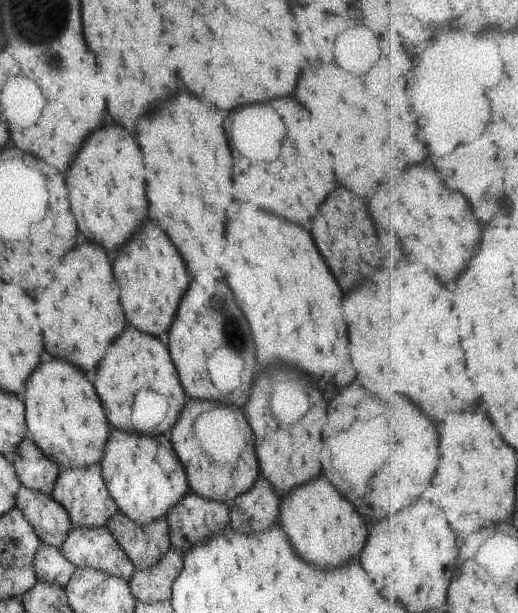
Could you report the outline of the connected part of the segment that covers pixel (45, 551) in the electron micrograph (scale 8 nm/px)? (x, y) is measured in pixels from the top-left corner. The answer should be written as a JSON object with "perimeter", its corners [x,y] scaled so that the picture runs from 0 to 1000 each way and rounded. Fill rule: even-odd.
{"perimeter":[[[77,887],[62,914],[62,928],[75,948],[108,951],[124,958],[147,928],[114,896]]]}

